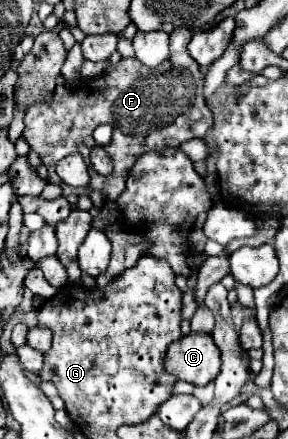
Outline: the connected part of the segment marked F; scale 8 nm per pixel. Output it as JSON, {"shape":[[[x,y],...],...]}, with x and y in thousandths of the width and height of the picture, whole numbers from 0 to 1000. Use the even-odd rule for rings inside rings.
{"shape":[[[649,64],[594,73],[594,123],[587,141],[566,141],[545,159],[490,155],[469,132],[427,132],[399,155],[323,187],[281,187],[253,205],[198,196],[184,214],[184,241],[108,241],[87,260],[80,314],[115,346],[128,346],[149,374],[170,383],[170,415],[212,424],[219,446],[295,442],[344,433],[358,451],[399,456],[434,433],[434,396],[462,364],[517,342],[566,333],[622,333],[663,314],[705,314],[740,287],[740,255],[726,255],[705,223],[705,169],[649,118],[663,73]],[[344,282],[392,287],[392,314],[372,328],[372,351],[392,360],[392,396],[365,410],[316,387],[316,410],[288,428],[233,424],[191,392],[191,374],[274,346],[309,374],[309,346],[330,333],[323,296]]]}

